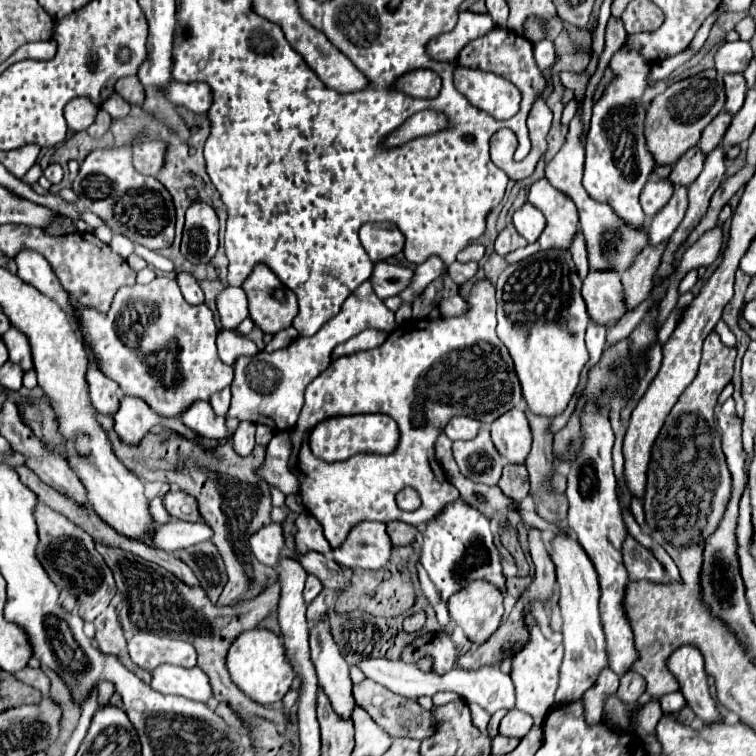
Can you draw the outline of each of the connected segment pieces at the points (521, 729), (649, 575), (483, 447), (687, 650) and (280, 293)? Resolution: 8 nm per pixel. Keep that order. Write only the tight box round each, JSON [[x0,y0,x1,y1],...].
[[500,708,532,738],[622,536,666,582],[452,428,502,486],[668,646,722,726],[241,266,298,334]]

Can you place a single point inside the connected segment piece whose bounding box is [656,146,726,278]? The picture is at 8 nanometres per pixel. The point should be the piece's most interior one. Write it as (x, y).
(701, 190)

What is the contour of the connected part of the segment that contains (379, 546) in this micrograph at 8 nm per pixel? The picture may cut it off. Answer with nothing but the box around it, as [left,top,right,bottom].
[334,522,392,570]

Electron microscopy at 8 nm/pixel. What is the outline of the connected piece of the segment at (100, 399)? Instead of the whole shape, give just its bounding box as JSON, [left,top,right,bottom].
[86,366,120,414]

